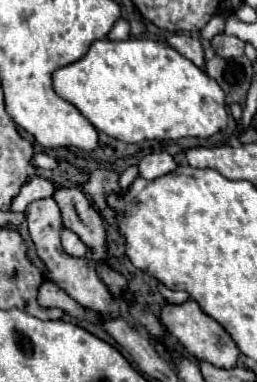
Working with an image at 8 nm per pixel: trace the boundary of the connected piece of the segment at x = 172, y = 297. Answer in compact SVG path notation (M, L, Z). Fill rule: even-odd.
M158 285L158 291L160 291L160 295L164 297L164 301L168 301L168 303L172 303L172 305L180 305L180 303L186 303L186 301L190 299L186 291L170 291L170 289L166 289L164 285Z

